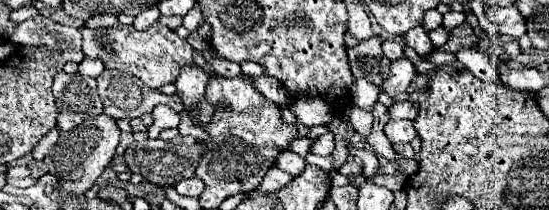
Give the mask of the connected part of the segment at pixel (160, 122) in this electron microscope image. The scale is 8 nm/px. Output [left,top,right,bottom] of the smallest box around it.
[148,104,180,138]

